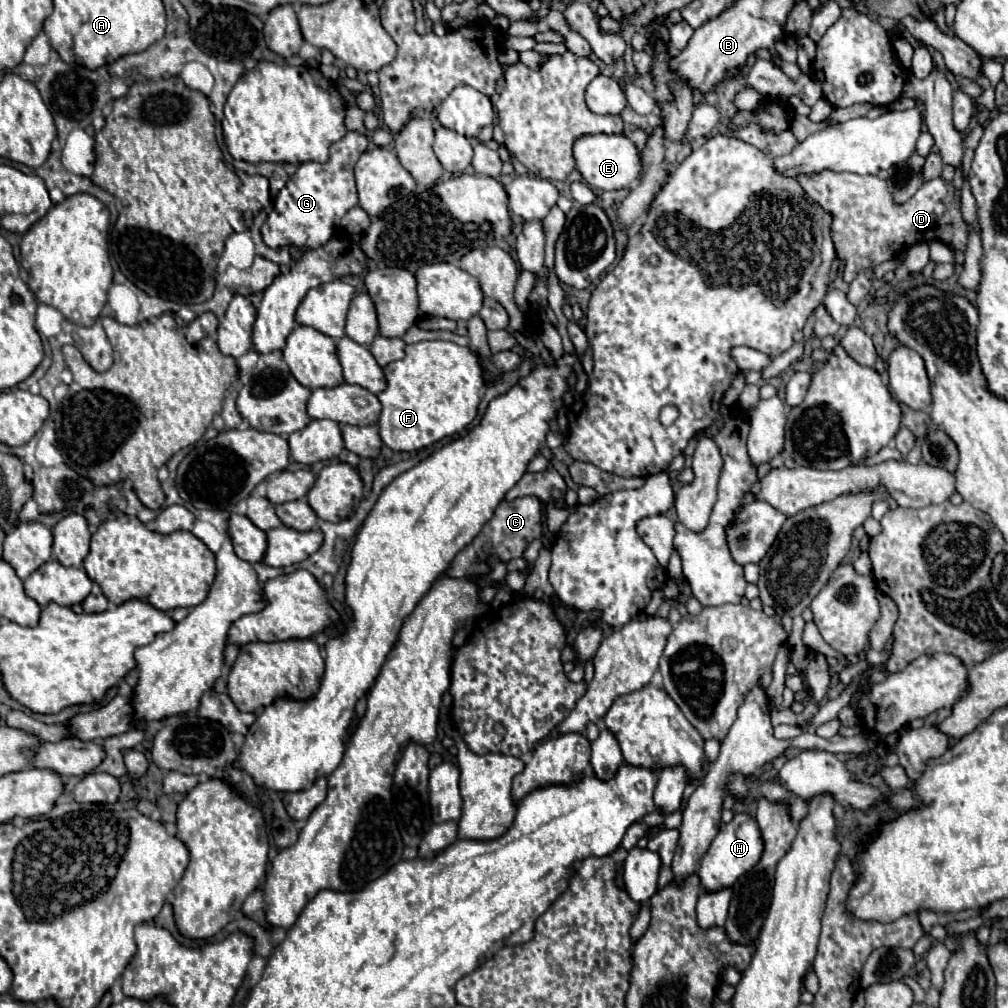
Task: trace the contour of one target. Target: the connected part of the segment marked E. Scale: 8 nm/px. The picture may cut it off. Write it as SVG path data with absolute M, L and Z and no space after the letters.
M624 134L582 136L574 144L574 158L576 158L578 170L584 176L584 180L592 188L598 188L598 190L622 190L622 188L628 188L642 174L642 162L640 162L640 156L638 156L638 148Z

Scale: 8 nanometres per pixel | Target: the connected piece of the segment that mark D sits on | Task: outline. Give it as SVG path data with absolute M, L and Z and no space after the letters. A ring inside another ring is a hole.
M820 172L816 180L800 176L798 184L802 186L806 198L810 198L832 216L830 238L834 242L836 256L844 262L842 280L848 284L862 270L874 268L888 260L896 260L912 244L918 242L938 240L948 244L952 250L966 252L968 234L970 230L976 230L976 224L964 222L956 188L942 176L924 182L922 188L904 204L896 204L886 186L886 180L872 174L860 176L848 172Z

